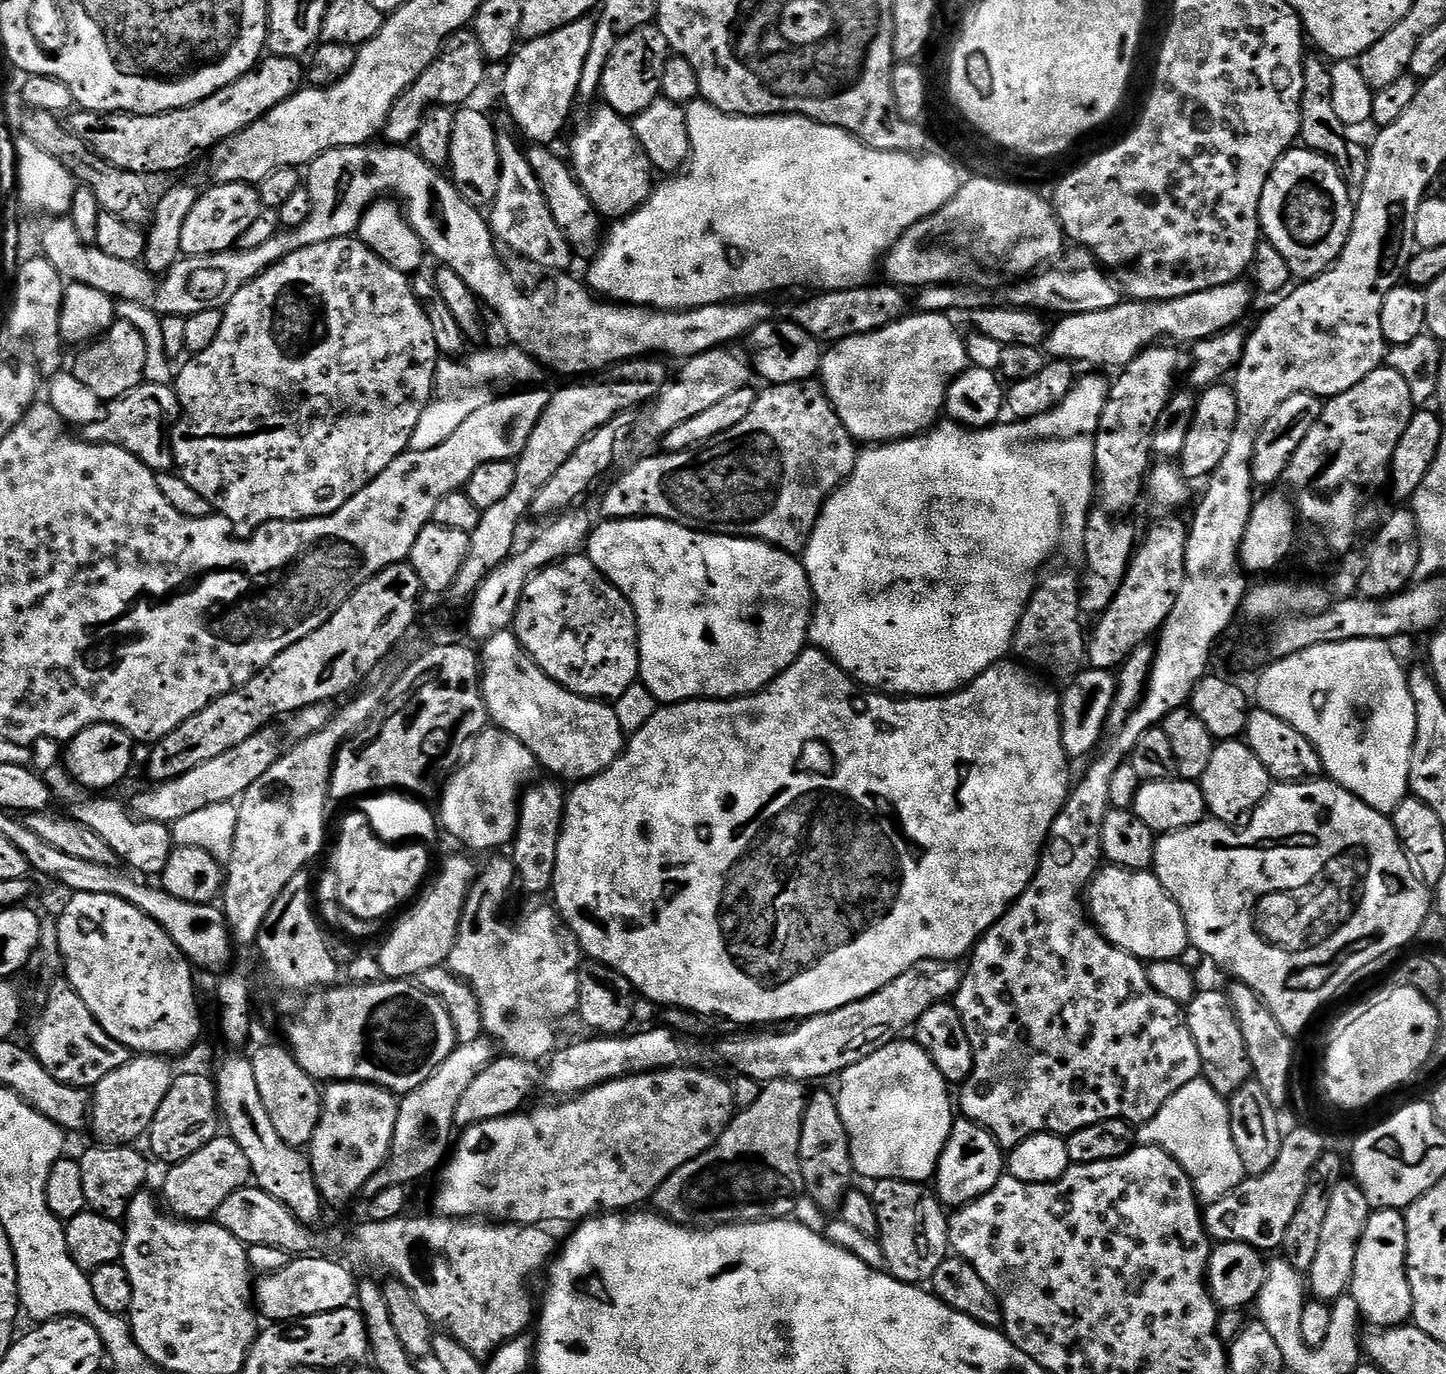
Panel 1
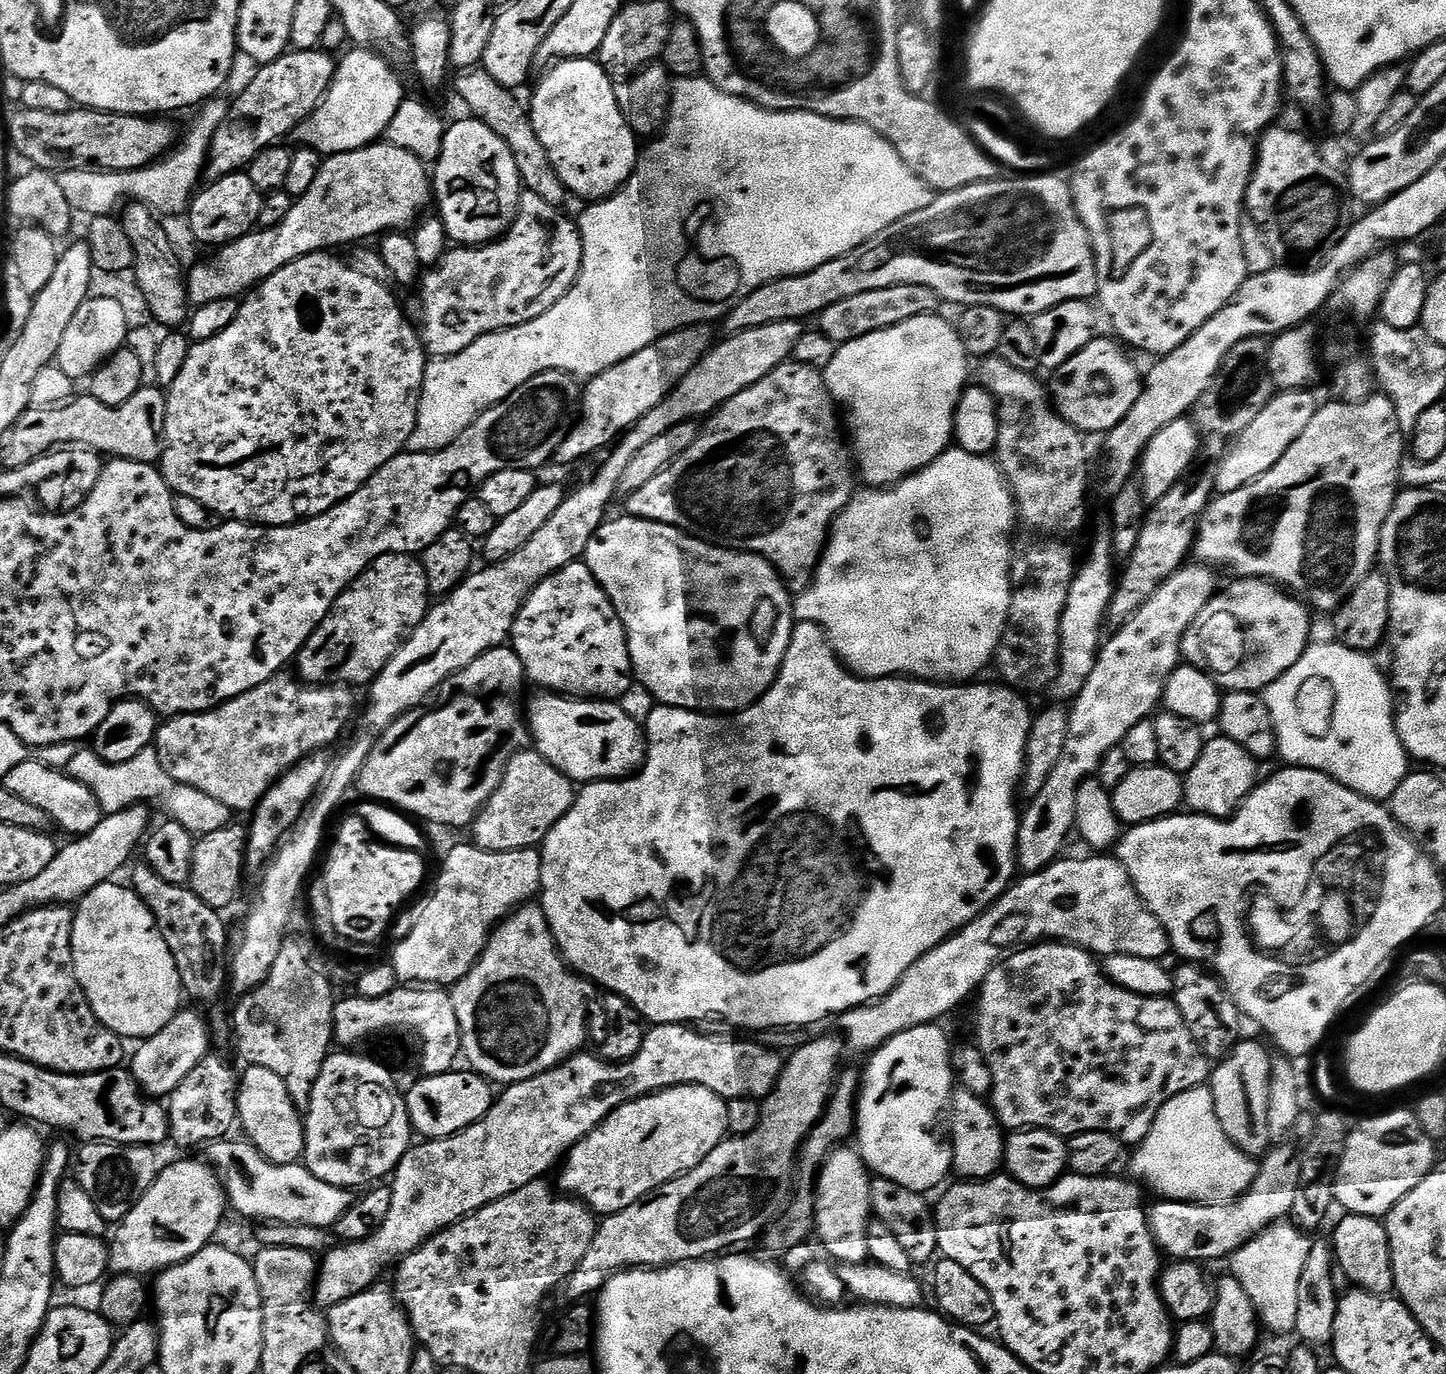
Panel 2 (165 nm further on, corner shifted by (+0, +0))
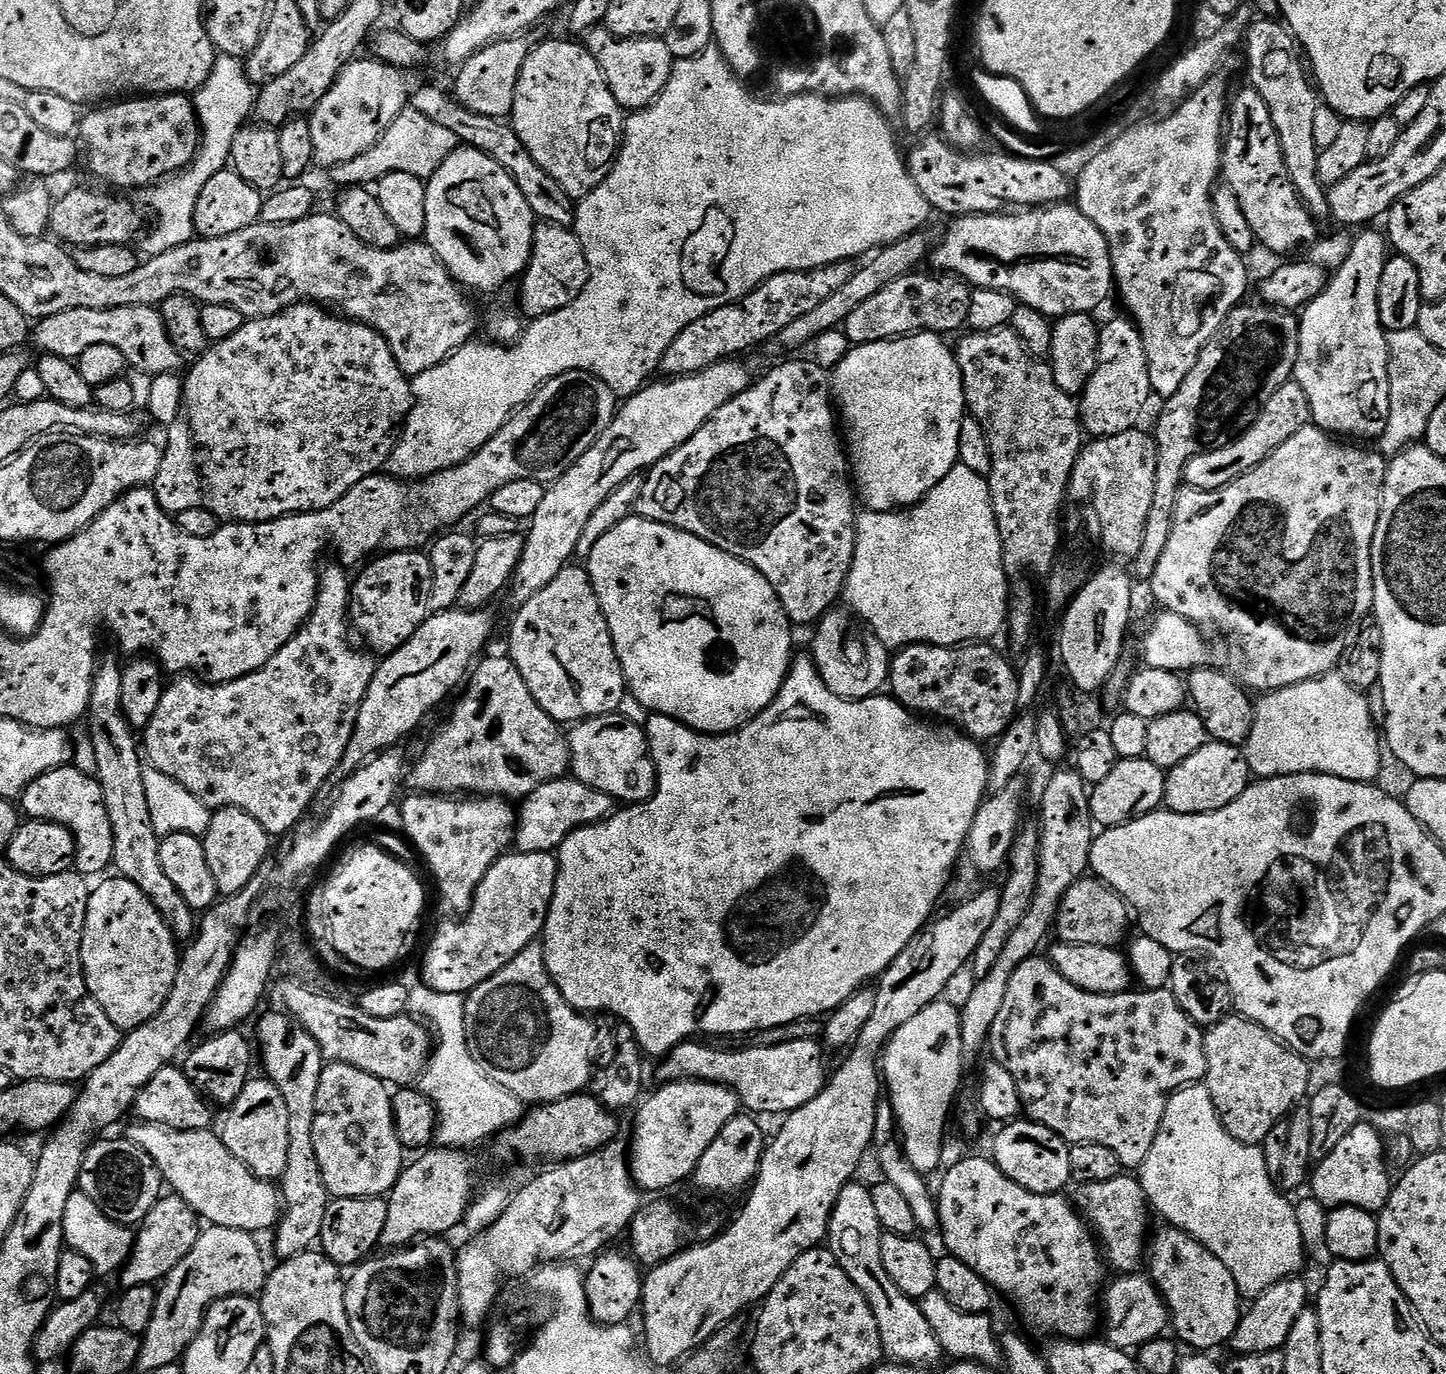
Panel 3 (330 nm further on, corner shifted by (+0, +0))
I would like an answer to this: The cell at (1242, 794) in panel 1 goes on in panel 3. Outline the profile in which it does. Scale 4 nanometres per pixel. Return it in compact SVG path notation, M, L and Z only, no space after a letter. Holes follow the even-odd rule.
M1212 740L1178 766L1167 769L1164 804L1167 811L1178 814L1210 814L1230 806L1253 783L1248 759L1237 745Z

